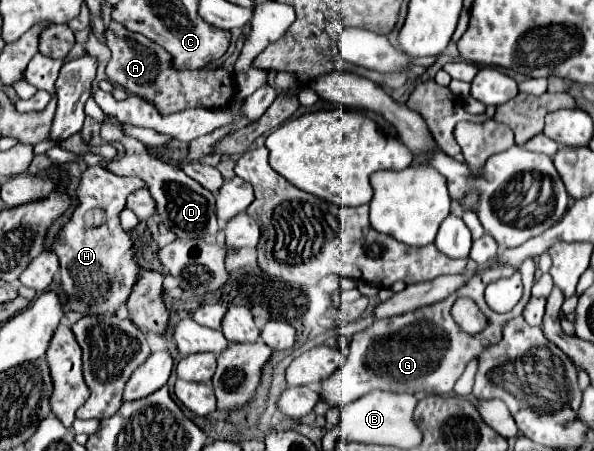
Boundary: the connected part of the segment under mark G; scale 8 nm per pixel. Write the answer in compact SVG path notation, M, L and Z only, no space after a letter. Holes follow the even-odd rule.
M525 259L519 269L513 269L509 265L501 263L491 263L483 271L471 275L461 289L453 291L447 299L437 301L433 305L421 307L411 313L403 313L397 317L391 317L389 321L375 321L371 327L367 327L361 333L355 333L351 339L351 351L345 359L345 363L323 381L321 385L321 401L327 403L331 409L343 409L345 405L357 401L359 397L367 395L369 391L381 389L381 391L393 391L393 393L417 393L417 391L427 391L427 393L451 393L455 381L461 377L465 365L477 357L487 345L495 345L501 341L501 331L507 321L517 317L529 297L531 297L531 287L535 281L535 263L533 259ZM515 271L521 273L523 277L523 297L521 301L509 311L509 313L495 313L487 307L483 299L483 291L491 281L497 281L501 277L511 277ZM457 297L469 297L477 301L477 307L483 311L487 317L487 325L479 333L467 333L459 329L451 317L451 305L455 303Z

